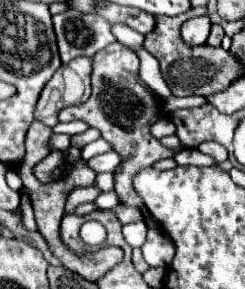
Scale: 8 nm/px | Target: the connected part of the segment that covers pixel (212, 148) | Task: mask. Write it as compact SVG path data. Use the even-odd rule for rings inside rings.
M203 142L203 144L199 144L197 150L201 150L203 154L209 154L209 156L227 156L225 146L219 146L215 142Z

